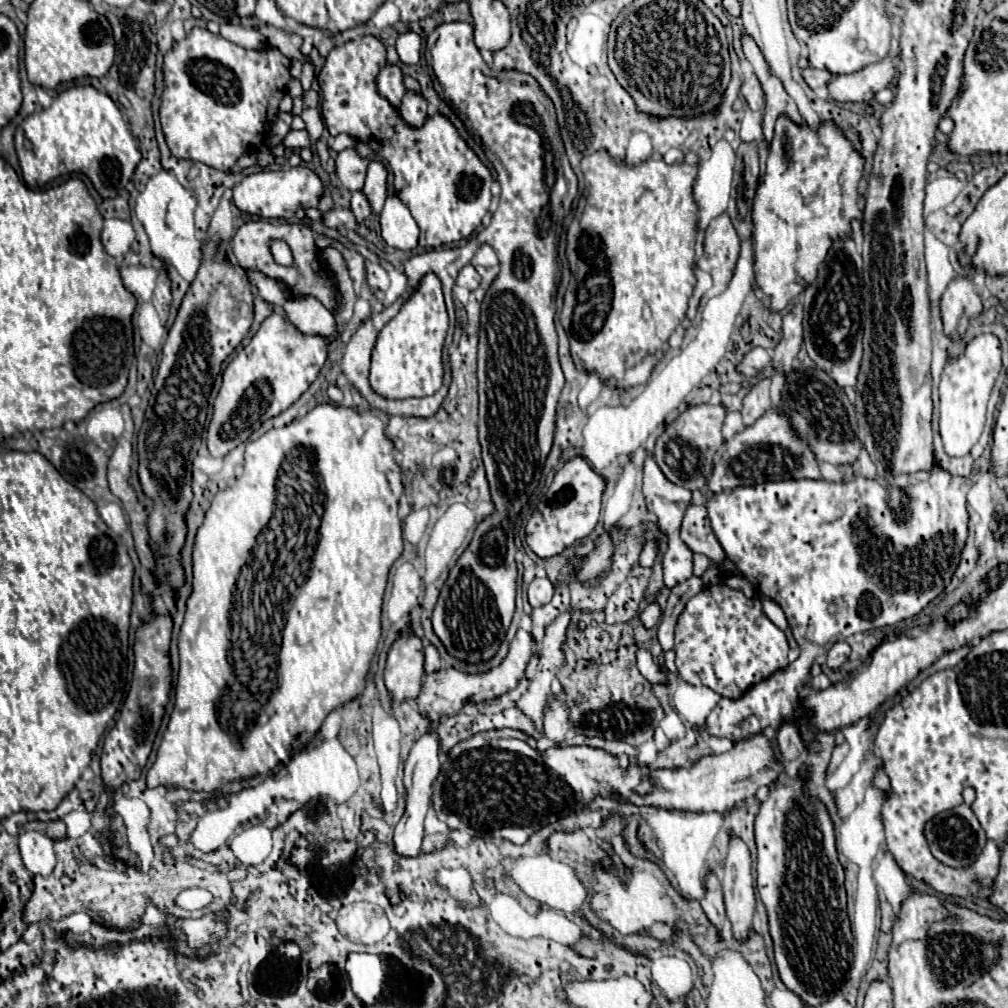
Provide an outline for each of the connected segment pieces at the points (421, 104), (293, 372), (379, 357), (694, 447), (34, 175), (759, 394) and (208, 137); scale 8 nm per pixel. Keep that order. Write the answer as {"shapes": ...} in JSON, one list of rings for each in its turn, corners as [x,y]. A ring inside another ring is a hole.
{"shapes":[[[[408,92],[402,100],[402,106],[400,106],[400,116],[404,118],[404,122],[412,128],[420,128],[424,124],[424,120],[428,118],[426,114],[426,100],[414,92]]],[[[282,314],[268,316],[248,346],[226,366],[222,388],[214,402],[214,416],[208,426],[208,450],[222,458],[262,426],[268,418],[296,402],[318,378],[328,358],[328,340],[300,334]]],[[[434,274],[422,278],[420,288],[408,298],[402,310],[380,330],[372,348],[370,388],[388,400],[422,398],[440,390],[444,366],[442,348],[448,330],[448,314],[442,296],[442,284]]],[[[700,404],[700,406],[690,406],[684,410],[656,440],[656,464],[664,472],[664,476],[688,490],[700,490],[706,482],[708,476],[712,474],[712,460],[718,448],[724,442],[722,436],[722,424],[726,418],[726,408],[722,404],[712,406],[712,404]]],[[[74,86],[58,94],[48,110],[30,114],[16,128],[14,140],[22,178],[30,188],[68,172],[82,172],[102,198],[116,198],[134,174],[134,136],[110,96],[92,86]]],[[[760,380],[752,386],[752,390],[746,394],[744,398],[744,406],[742,406],[742,418],[744,418],[744,426],[752,426],[772,404],[770,404],[770,380]]],[[[194,28],[164,56],[160,122],[172,154],[230,170],[242,154],[264,142],[268,120],[276,114],[290,80],[288,68],[290,60],[276,48],[244,50],[222,36]]]]}

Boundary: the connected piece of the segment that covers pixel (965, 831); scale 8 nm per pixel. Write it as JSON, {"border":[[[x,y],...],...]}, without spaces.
{"border":[[[962,804],[954,810],[942,812],[936,818],[932,818],[924,828],[924,836],[928,840],[932,856],[938,858],[942,864],[952,866],[952,868],[962,868],[962,866],[974,864],[976,858],[980,856],[984,844],[986,844],[986,834],[984,834],[980,822],[976,820],[976,816],[968,804]]]}

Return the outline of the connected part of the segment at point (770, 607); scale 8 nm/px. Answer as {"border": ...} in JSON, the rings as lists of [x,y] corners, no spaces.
{"border":[[[764,598],[762,600],[762,608],[764,608],[764,614],[780,628],[780,630],[788,630],[788,622],[786,622],[786,616],[784,616],[784,612],[782,612],[782,608],[774,602],[774,600],[770,600],[770,598]]]}

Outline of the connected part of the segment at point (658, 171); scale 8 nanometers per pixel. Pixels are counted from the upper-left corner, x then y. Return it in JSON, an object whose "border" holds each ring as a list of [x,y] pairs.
{"border":[[[594,152],[592,156],[586,156],[582,160],[582,174],[586,180],[586,208],[578,220],[578,226],[572,226],[568,232],[568,262],[572,264],[572,284],[568,286],[568,292],[564,296],[564,308],[560,314],[560,322],[568,334],[570,340],[570,354],[572,360],[580,360],[580,364],[584,366],[586,372],[594,372],[600,376],[600,380],[608,382],[608,380],[616,380],[620,382],[624,378],[624,372],[632,366],[636,366],[638,362],[642,362],[648,354],[658,352],[670,338],[670,334],[682,324],[682,320],[686,318],[686,306],[688,306],[688,298],[694,290],[696,284],[696,276],[694,276],[694,238],[696,238],[696,230],[698,230],[698,208],[692,196],[692,184],[696,178],[696,168],[698,166],[690,166],[686,162],[682,164],[672,164],[668,166],[662,158],[658,160],[646,160],[638,166],[626,166],[622,160],[614,160],[608,152]]]}

